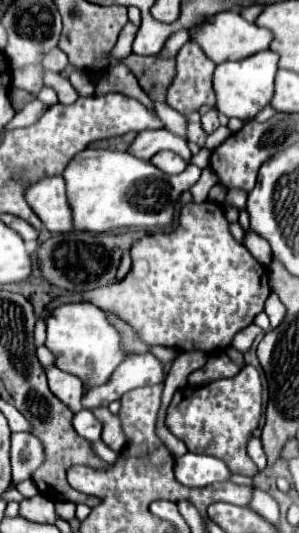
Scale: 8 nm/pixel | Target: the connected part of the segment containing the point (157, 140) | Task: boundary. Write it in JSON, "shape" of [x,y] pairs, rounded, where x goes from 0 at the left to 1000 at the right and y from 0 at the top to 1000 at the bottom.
{"shape":[[[495,242],[495,246],[462,250],[462,257],[428,276],[428,287],[475,302],[502,302],[508,291],[522,291],[542,280],[569,280],[569,283],[595,287],[622,306],[639,304],[642,287],[622,272],[622,265],[555,242]]]}

